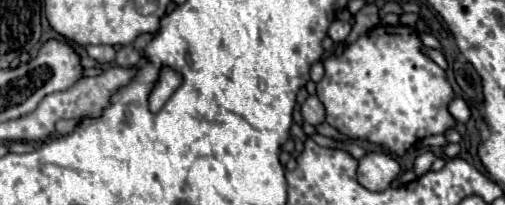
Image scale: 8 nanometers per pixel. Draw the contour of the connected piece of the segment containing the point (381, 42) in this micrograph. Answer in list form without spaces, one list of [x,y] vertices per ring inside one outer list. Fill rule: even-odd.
[[[378,24],[370,32],[352,42],[340,56],[332,54],[324,58],[324,78],[316,84],[316,96],[324,104],[326,122],[340,134],[356,140],[368,140],[382,146],[390,154],[404,156],[418,138],[444,134],[456,124],[448,112],[448,104],[454,98],[450,82],[444,78],[444,70],[420,52],[422,42],[418,34],[408,26],[384,26]]]

